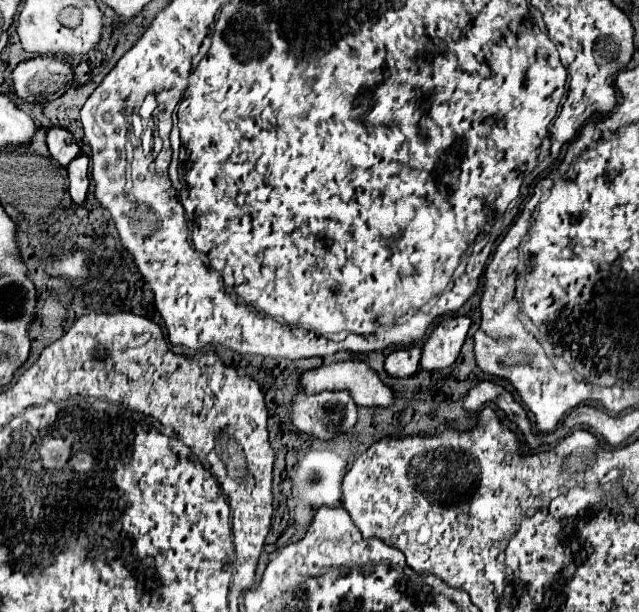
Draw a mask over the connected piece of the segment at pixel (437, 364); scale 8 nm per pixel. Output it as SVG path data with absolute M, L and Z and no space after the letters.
M457 315L441 321L439 327L431 333L429 341L423 345L421 367L427 371L449 367L457 359L469 327L471 319L467 315Z

